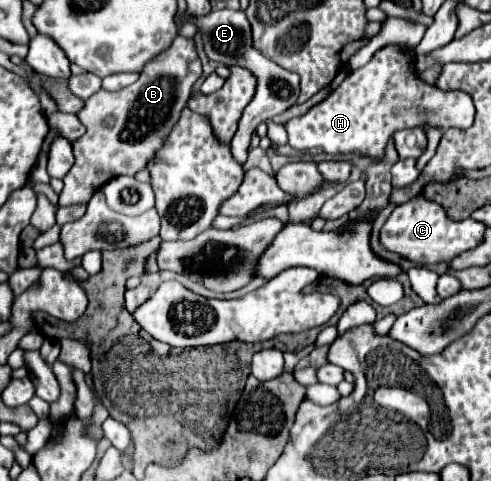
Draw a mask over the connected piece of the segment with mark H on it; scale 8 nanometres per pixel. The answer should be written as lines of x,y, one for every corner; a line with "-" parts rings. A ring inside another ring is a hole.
384,46
372,60
350,72
344,82
308,114
284,124
288,142
296,150
320,150
326,154
362,152
380,158
392,134
412,126
450,126
468,128
474,118
472,98
464,92
442,92
436,86
412,74
412,56
400,52
400,46

